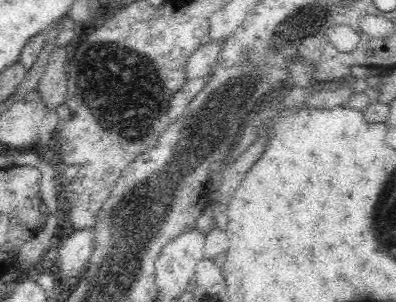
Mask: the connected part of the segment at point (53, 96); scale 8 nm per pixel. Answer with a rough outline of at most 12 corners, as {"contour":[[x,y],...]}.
{"contour":[[66,45],[54,46],[36,86],[46,110],[66,102]]}

